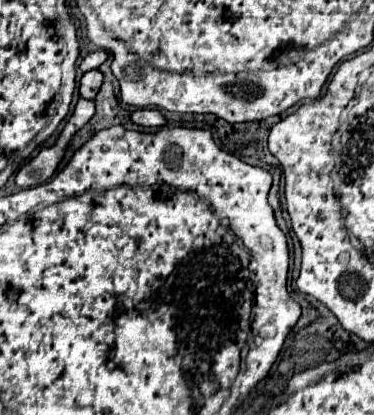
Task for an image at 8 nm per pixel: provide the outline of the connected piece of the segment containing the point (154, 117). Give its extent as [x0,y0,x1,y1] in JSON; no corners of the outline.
[131,108,165,128]

